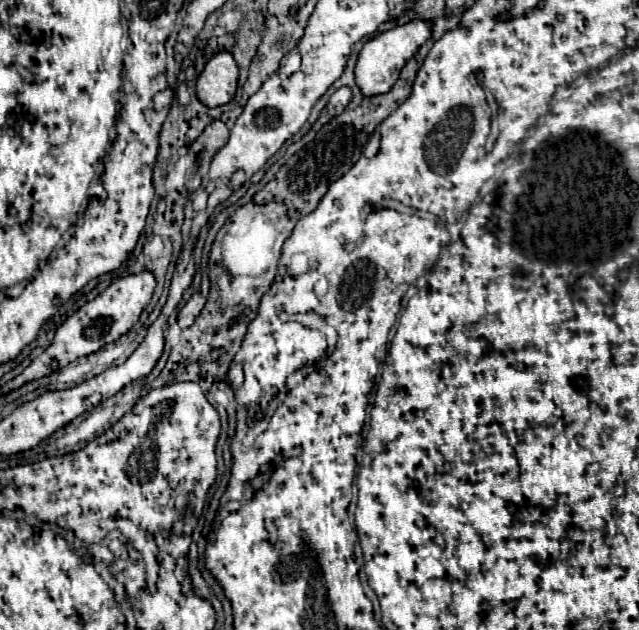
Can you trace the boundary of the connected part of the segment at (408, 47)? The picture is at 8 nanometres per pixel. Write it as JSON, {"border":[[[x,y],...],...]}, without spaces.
{"border":[[[412,20],[404,26],[396,26],[394,30],[382,32],[380,36],[368,40],[364,48],[360,50],[354,74],[356,74],[356,86],[364,96],[378,96],[384,92],[390,92],[390,88],[396,84],[400,70],[404,64],[418,52],[418,48],[430,38],[430,24],[422,20]]]}

